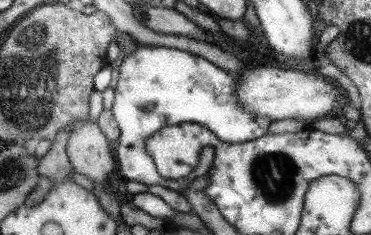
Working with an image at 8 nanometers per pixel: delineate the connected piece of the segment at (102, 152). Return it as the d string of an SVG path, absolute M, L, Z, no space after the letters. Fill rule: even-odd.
M89 120L71 132L67 142L67 155L73 171L86 175L94 184L107 183L105 179L115 169L107 138L98 122Z

